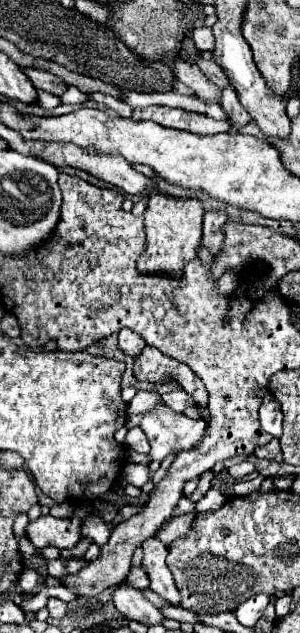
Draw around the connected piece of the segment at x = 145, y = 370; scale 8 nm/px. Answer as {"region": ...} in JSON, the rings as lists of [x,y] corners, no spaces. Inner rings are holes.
{"region":[[[146,347],[142,355],[136,357],[134,377],[138,381],[150,381],[150,383],[162,383],[164,379],[172,379],[180,383],[184,391],[192,395],[198,405],[206,405],[208,401],[208,393],[198,375],[188,365],[160,353],[154,347]]]}

